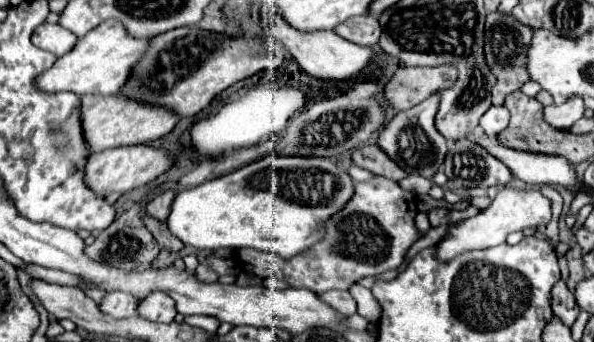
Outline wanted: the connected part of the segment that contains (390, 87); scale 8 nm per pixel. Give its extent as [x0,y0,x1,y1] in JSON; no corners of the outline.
[385,64,457,110]

